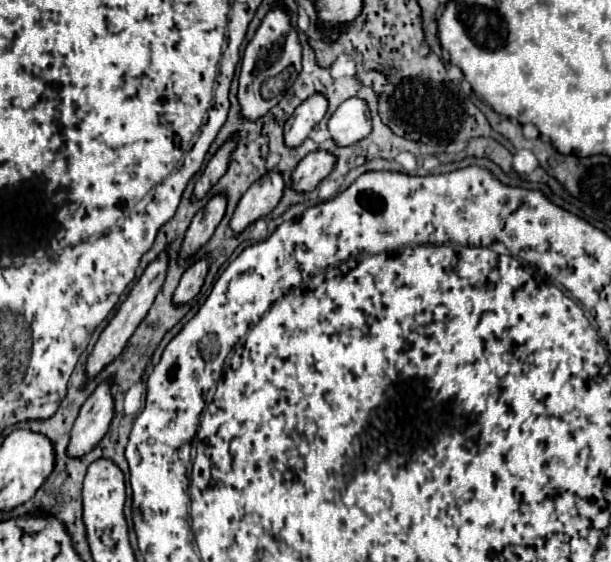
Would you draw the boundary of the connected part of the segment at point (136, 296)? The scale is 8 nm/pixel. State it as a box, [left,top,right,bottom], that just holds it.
[84,258,168,380]

